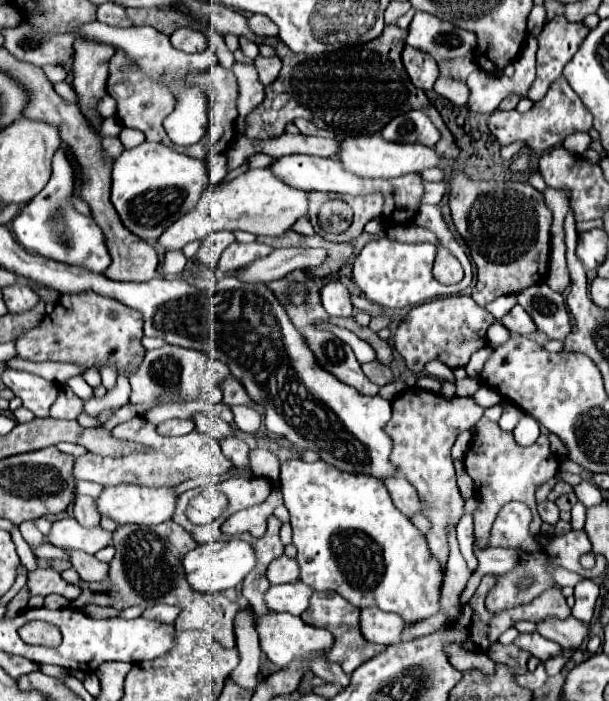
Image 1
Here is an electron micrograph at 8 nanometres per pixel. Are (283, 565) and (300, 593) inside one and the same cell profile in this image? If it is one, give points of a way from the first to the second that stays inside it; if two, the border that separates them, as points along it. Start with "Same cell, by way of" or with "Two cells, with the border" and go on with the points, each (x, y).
Two cells, with the border (271, 586), (286, 583), (295, 583), (299, 580)

